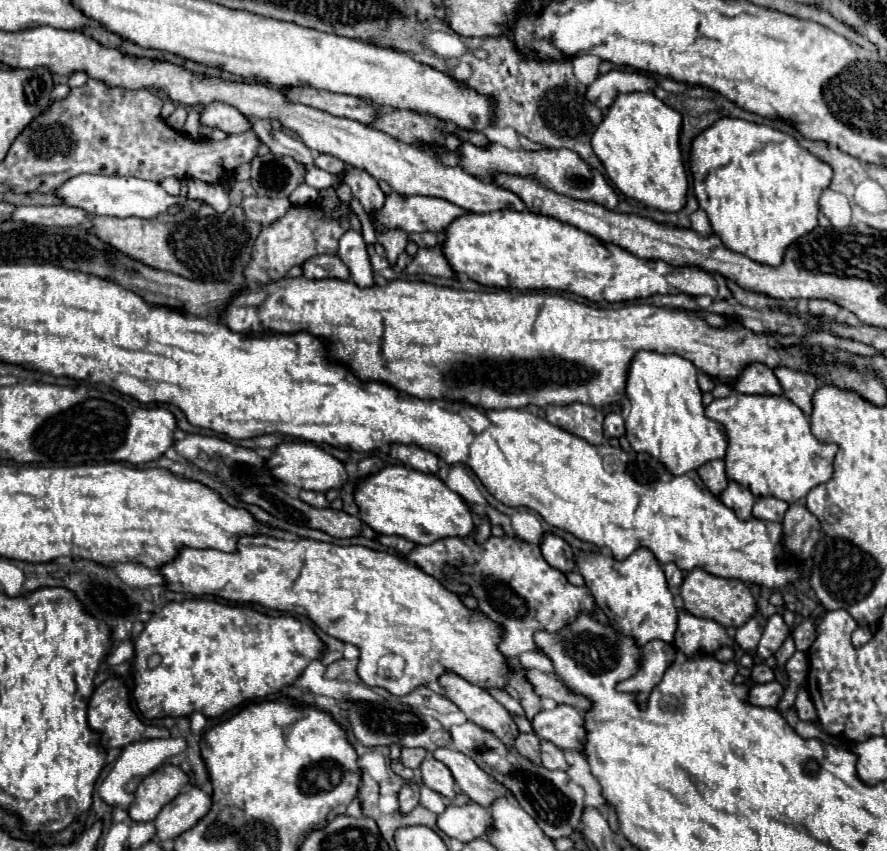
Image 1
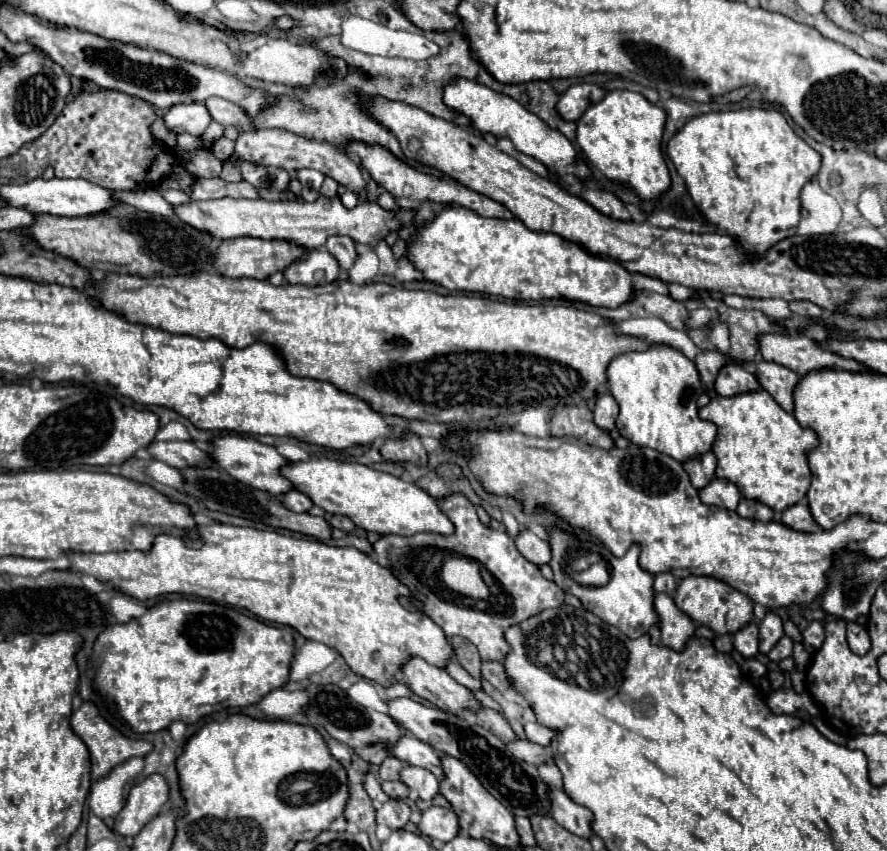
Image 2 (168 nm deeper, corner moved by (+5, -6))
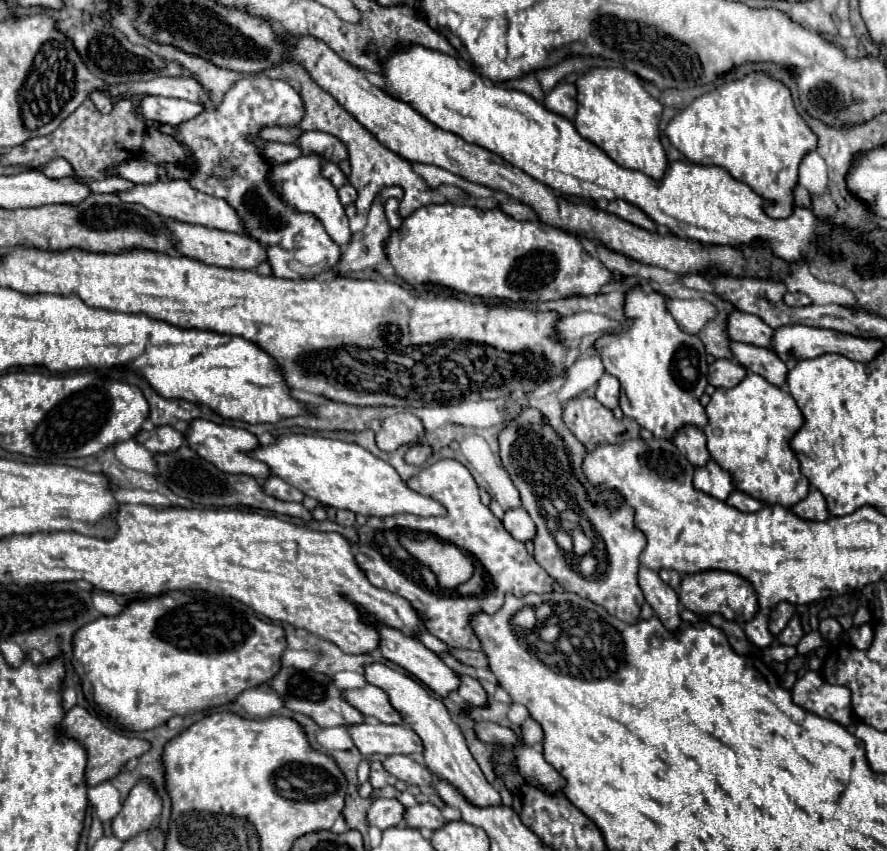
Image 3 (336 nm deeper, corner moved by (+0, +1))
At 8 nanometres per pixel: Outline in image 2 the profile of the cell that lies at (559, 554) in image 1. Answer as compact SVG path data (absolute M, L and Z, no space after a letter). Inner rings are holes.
M523 530L515 536L515 548L533 564L547 564L551 560L551 550L547 542L543 542L529 530Z

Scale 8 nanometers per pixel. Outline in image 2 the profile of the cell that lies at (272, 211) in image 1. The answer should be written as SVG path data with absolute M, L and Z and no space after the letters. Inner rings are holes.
M319 196L315 202L283 202L283 200L279 200L279 202L271 202L271 200L247 200L247 198L193 200L193 202L187 202L187 204L181 204L181 206L173 206L173 210L175 210L175 216L177 216L183 224L189 224L189 226L193 226L193 228L197 228L197 230L201 230L201 232L205 232L205 234L209 234L209 236L217 238L217 240L227 240L227 238L241 238L241 236L249 236L249 238L263 238L263 240L285 240L285 242L299 244L299 246L305 246L305 248L319 248L319 246L323 246L323 244L325 244L325 240L327 240L329 236L333 236L333 234L345 234L345 236L351 236L355 242L361 242L361 244L365 244L365 246L371 246L371 242L379 242L379 240L383 240L383 238L385 238L391 230L397 230L399 226L411 226L411 224L413 224L413 222L411 222L411 210L397 210L397 212L393 214L393 212L383 210L379 204L371 206L369 202L361 202L361 204L357 204L353 210L347 210L347 208L341 204L341 200L339 200L339 198L325 198L325 196Z

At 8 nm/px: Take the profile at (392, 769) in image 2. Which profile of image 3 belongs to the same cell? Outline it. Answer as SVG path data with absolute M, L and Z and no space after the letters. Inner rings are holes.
M374 759L370 765L370 783L372 787L386 787L390 781L388 771L384 771L384 765L380 759Z

